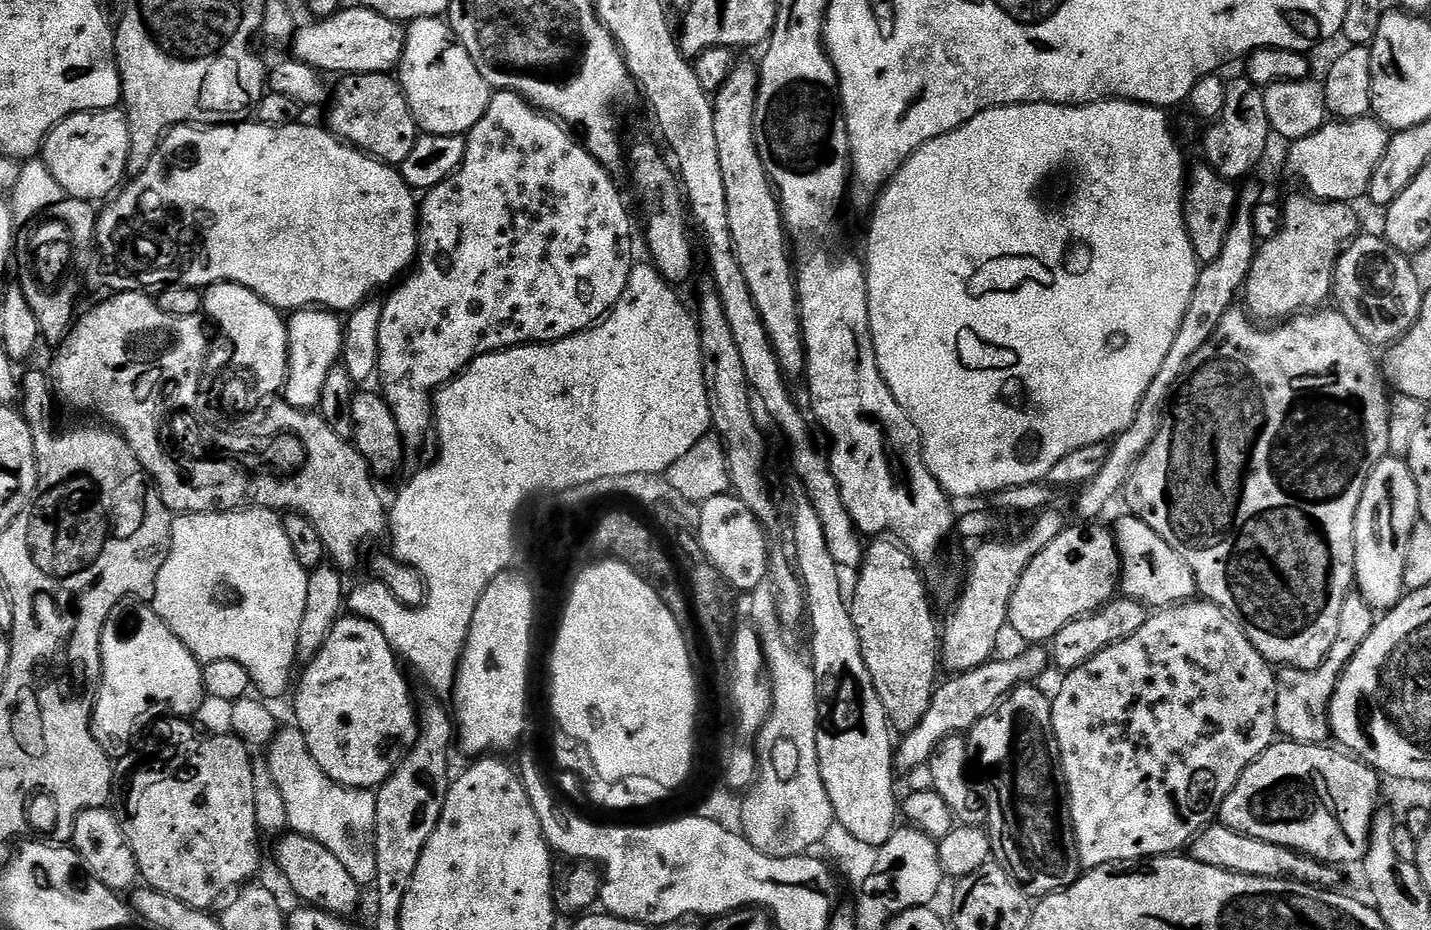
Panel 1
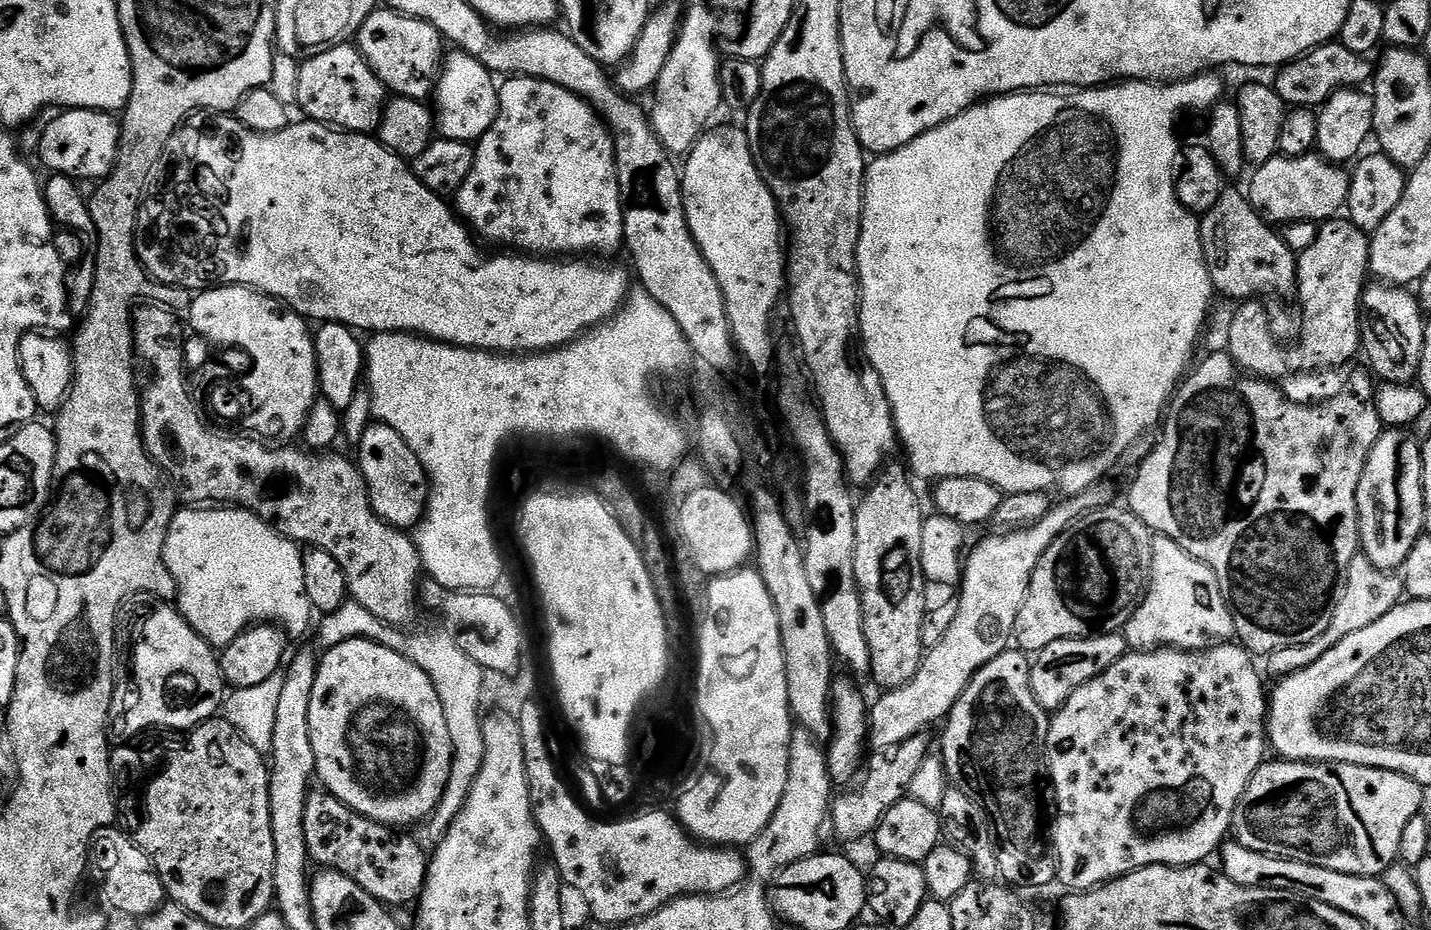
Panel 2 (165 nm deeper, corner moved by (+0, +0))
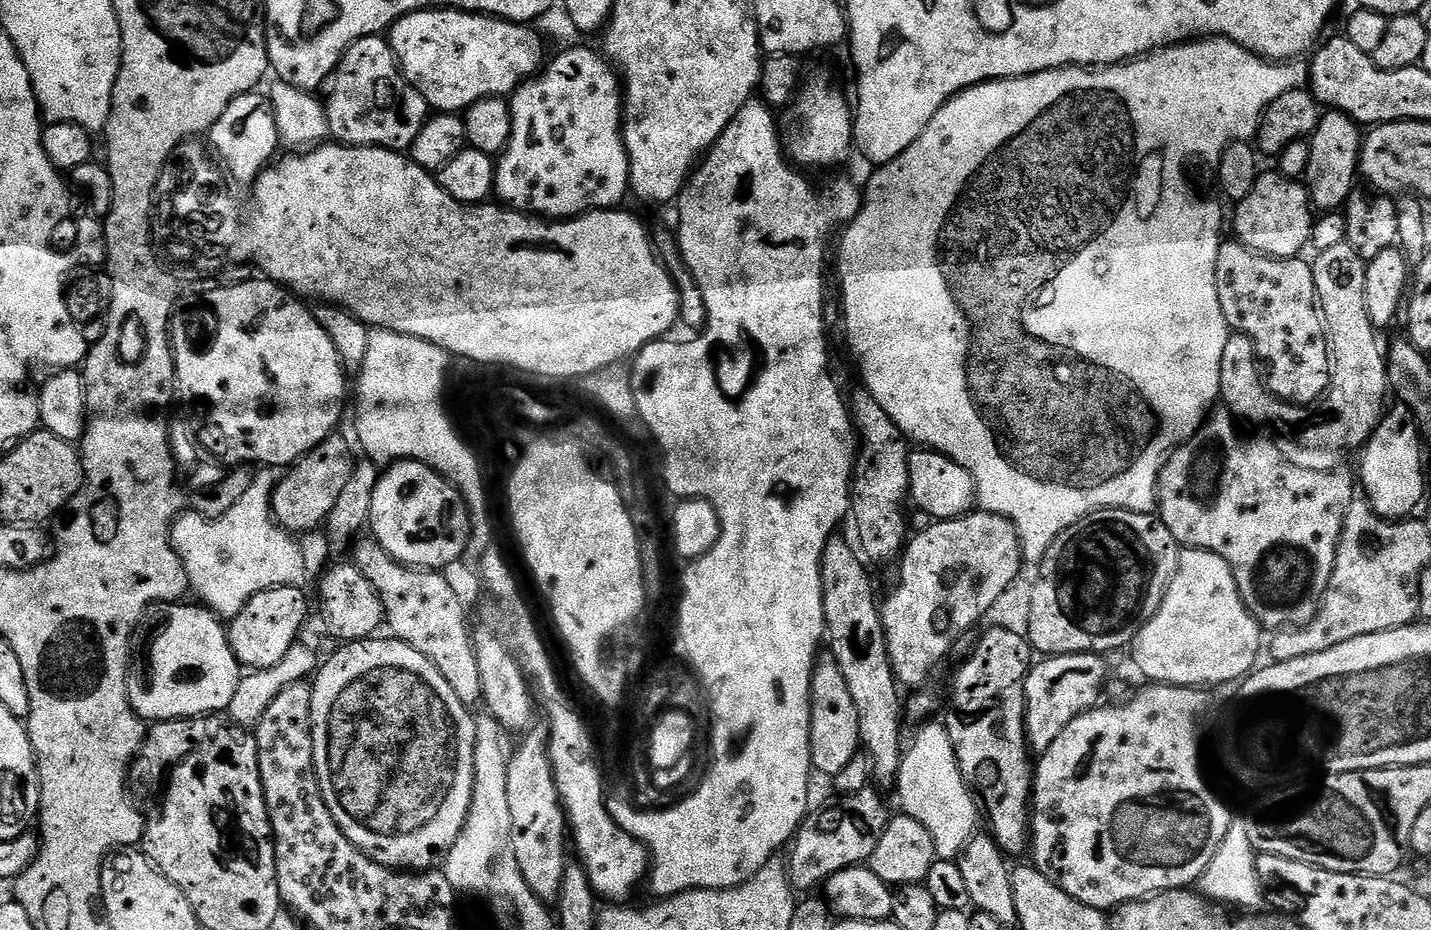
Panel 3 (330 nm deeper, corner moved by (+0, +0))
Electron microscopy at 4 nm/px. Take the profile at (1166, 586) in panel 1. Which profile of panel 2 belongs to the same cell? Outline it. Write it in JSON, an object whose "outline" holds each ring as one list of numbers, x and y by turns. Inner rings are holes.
{"outline":[[1156,534,1152,537,1152,553,1154,554,1154,562,1152,563,1152,581,1148,583,1148,593,1145,594,1143,600,1136,606,1136,612,1132,616,1132,621,1125,626,1123,637,1128,641,1128,647,1132,650,1151,650,1153,648,1182,648,1185,652,1199,652,1201,648,1213,647,1217,642,1228,642,1236,636,1236,617,1231,608,1229,608,1226,598,1222,594,1222,590,1218,586,1218,578,1214,574,1214,570,1210,570,1210,566,1206,566,1202,562,1198,562,1190,554,1186,554,1186,550,1182,550,1182,546,1178,546,1178,542,1174,542,1170,538]]}

